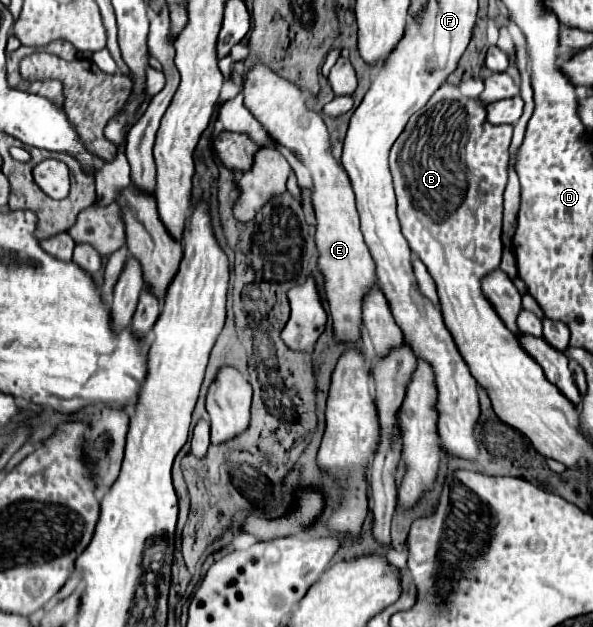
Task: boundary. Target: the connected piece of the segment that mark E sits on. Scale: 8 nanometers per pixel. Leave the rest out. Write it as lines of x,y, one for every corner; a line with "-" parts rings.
257,64
251,68
245,88
247,110
263,124
263,128
285,148
295,152
295,158
313,176
311,202
317,218
317,248
319,268
325,276
325,294
329,300
329,314
333,318
335,336
343,342
355,342
359,338
361,324
361,298
369,286
375,284
375,264
359,228
359,214
355,208
355,194
347,172
331,154
329,132
321,116
307,108
303,94
291,82
269,72
269,68

